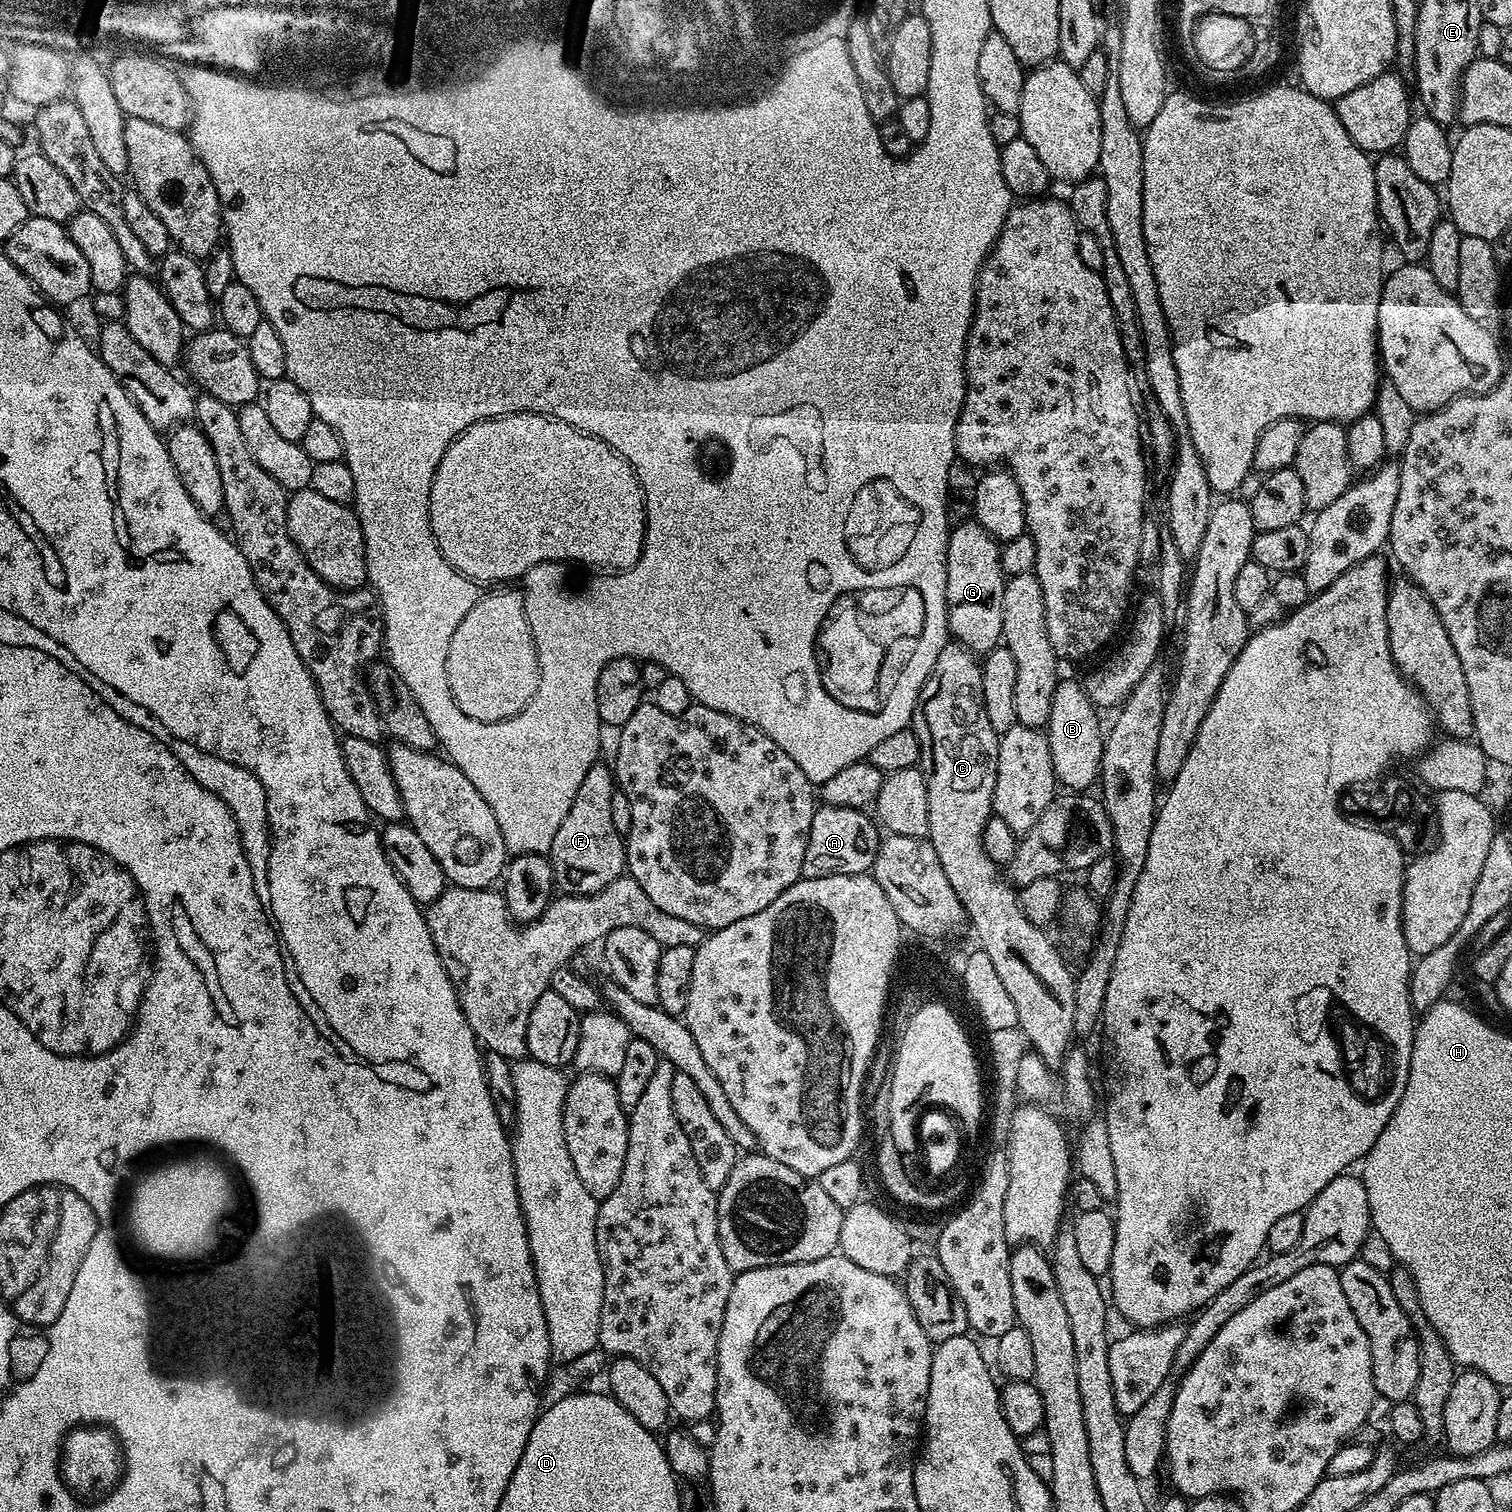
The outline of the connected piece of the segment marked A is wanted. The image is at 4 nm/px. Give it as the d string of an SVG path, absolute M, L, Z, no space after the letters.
M821 803L814 814L814 822L810 822L806 858L802 858L802 877L809 880L831 876L863 876L873 867L881 841L881 829L867 811Z

